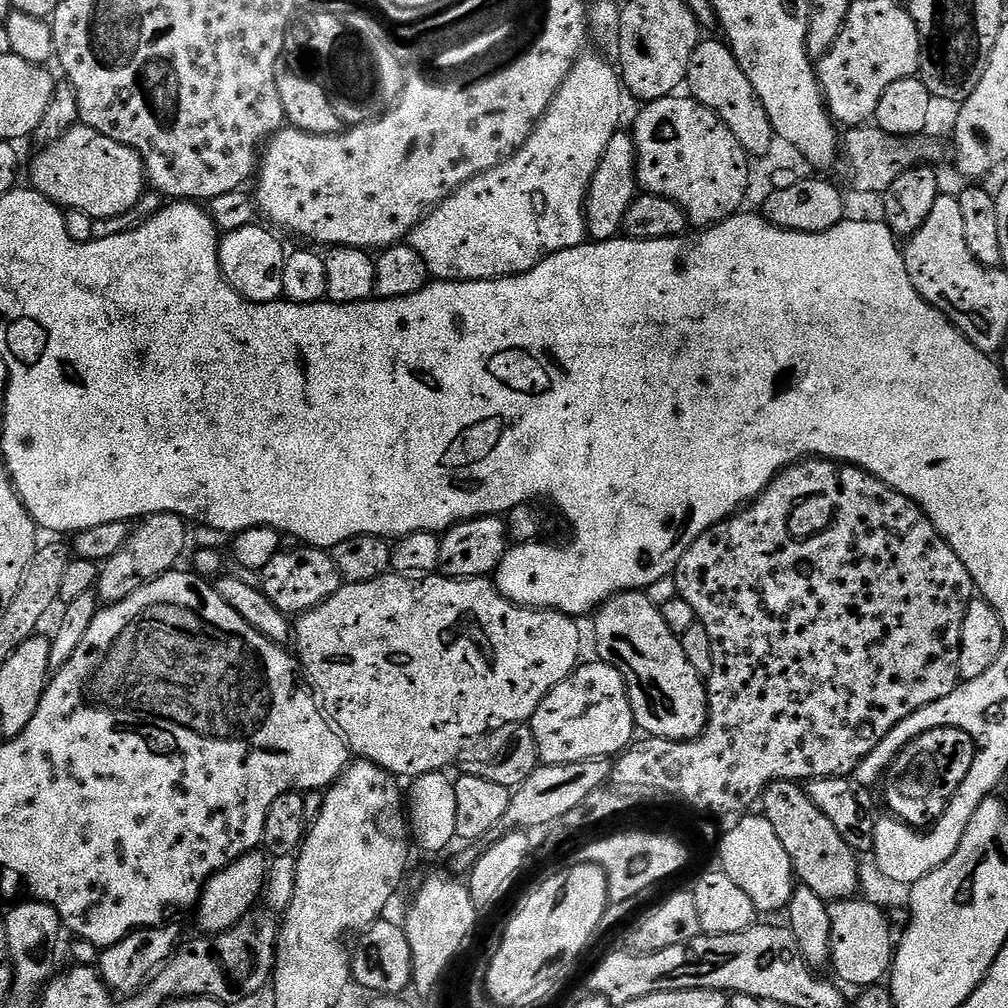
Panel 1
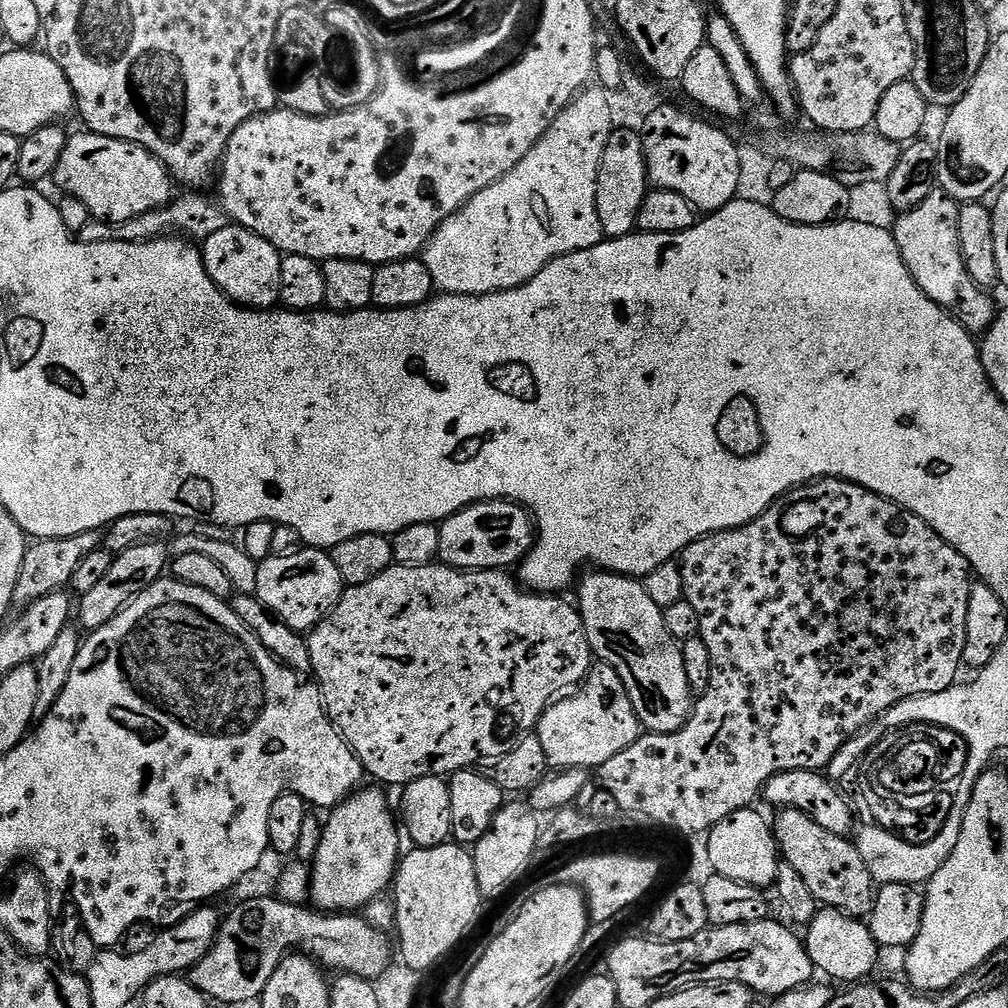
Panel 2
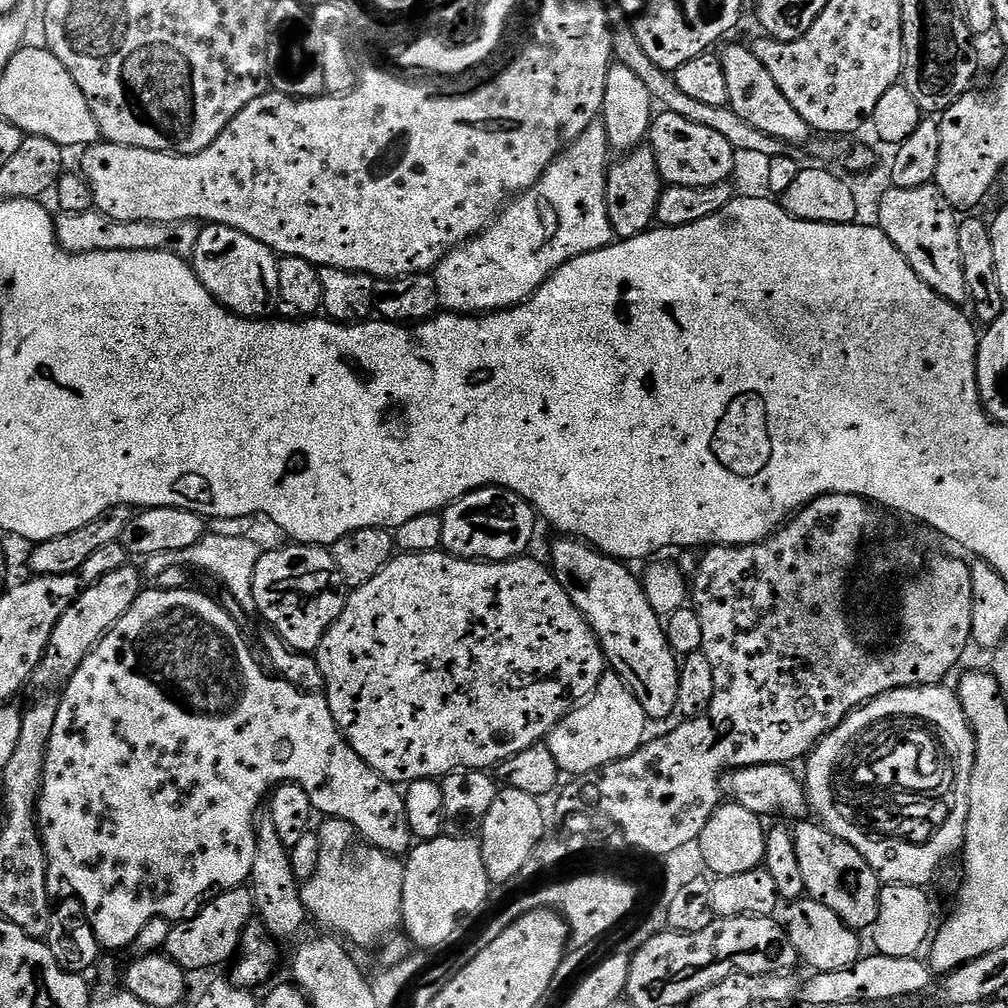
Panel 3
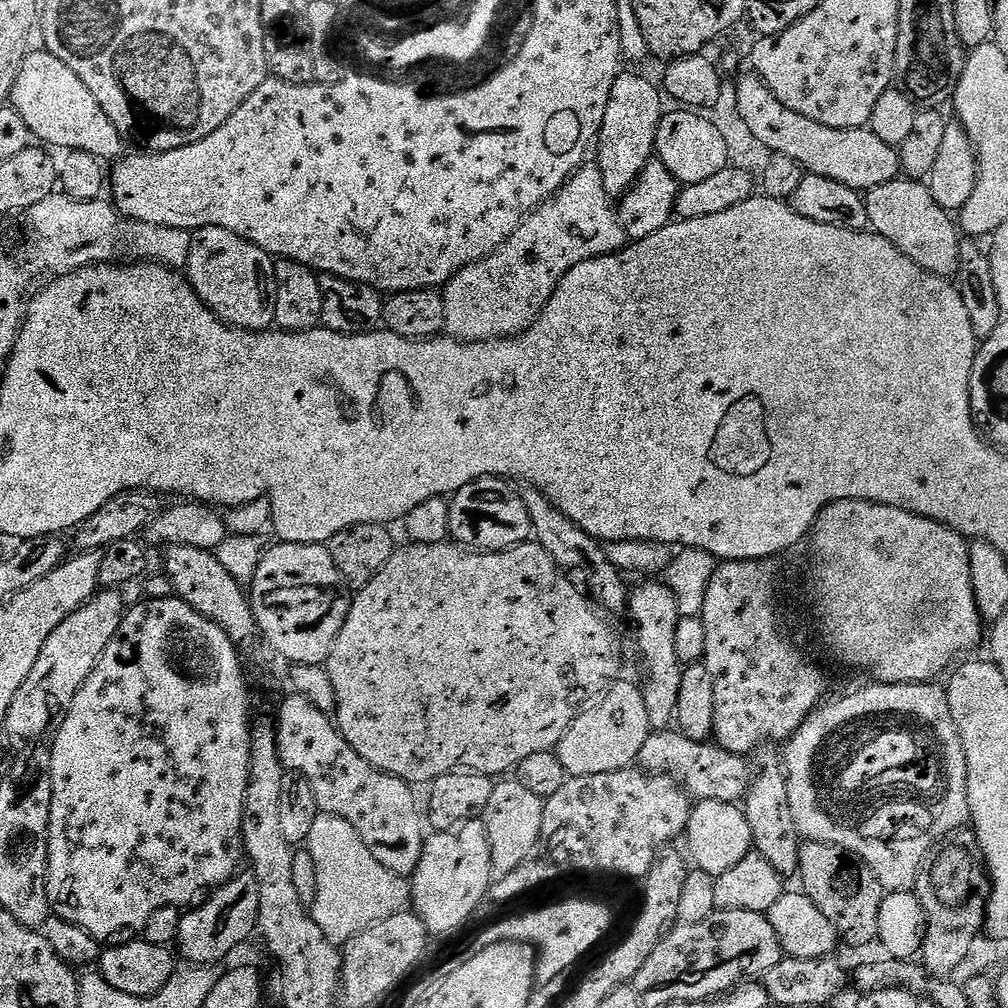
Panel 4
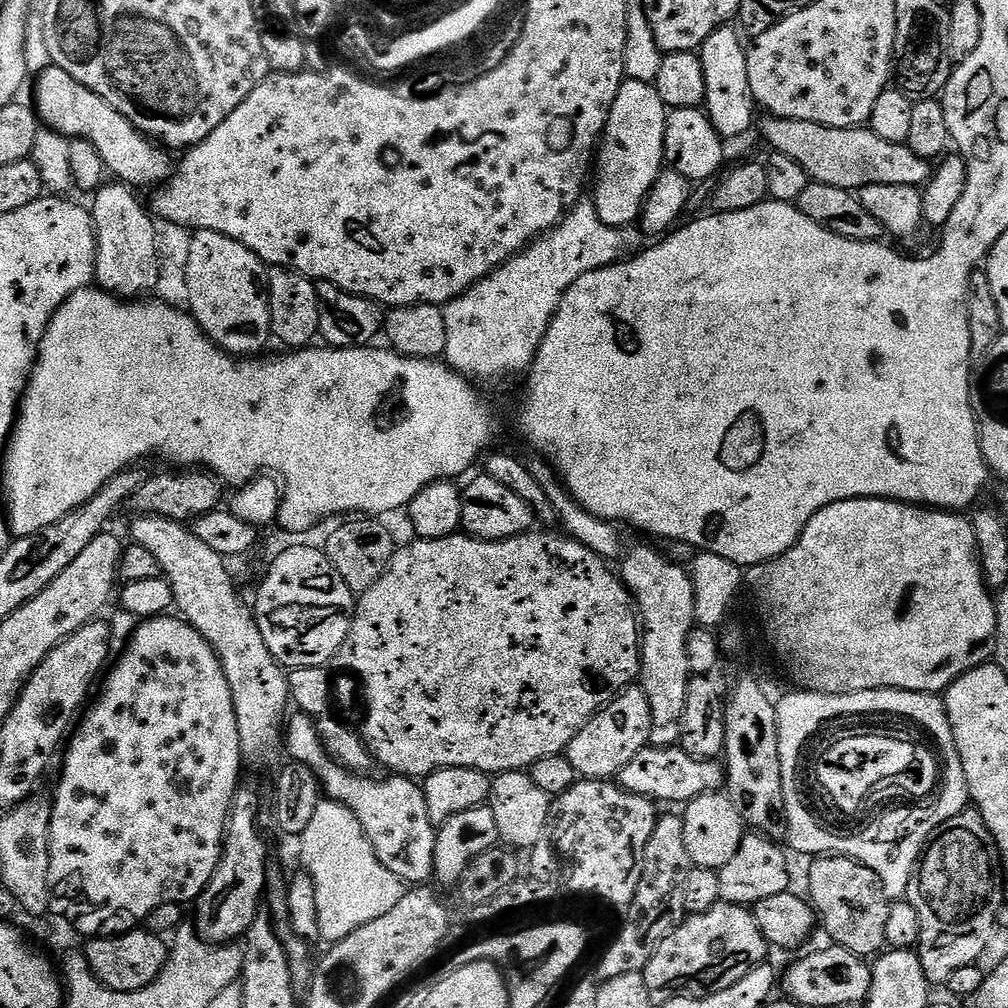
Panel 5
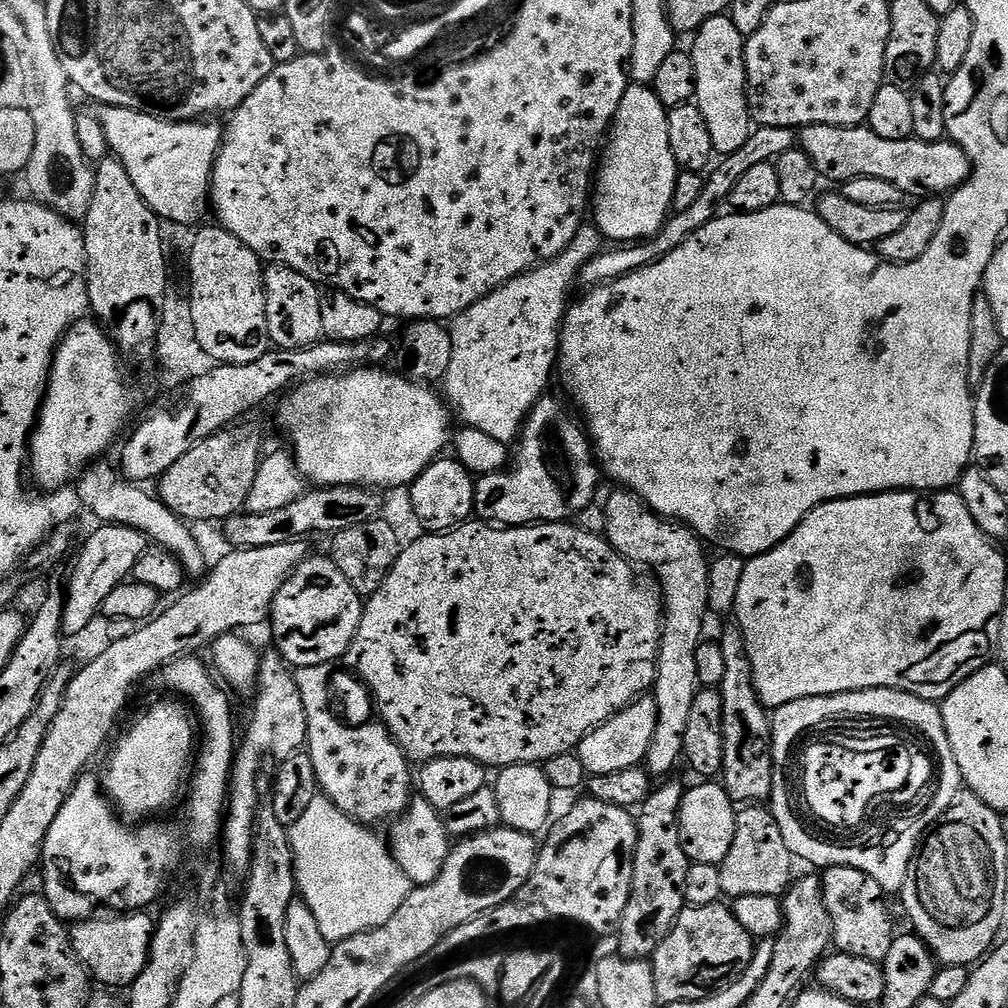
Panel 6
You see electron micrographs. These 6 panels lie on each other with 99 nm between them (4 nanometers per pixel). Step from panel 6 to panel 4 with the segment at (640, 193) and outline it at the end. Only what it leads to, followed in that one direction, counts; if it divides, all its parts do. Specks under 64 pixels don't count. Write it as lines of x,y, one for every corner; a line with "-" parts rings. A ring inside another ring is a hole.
625,71
617,76
614,90
610,90
610,102
606,106
606,118
602,118
598,147
594,163
602,174
602,186
606,186
609,198
619,198
642,174
646,162
653,159
656,151
656,135
660,125
662,92
644,76
-
600,148
600,149
599,149

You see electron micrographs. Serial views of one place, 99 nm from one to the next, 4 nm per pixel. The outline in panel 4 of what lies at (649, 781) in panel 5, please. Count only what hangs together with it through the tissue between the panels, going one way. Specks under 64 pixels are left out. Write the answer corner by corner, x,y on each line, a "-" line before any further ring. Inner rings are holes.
656,730
653,731
646,738
646,743
642,745
642,750
640,751
640,759
638,761
639,767
643,769
645,772
650,772
654,776
670,776
673,780
676,781
677,784
680,785
681,788
684,789
685,792
688,793
689,797
693,801
699,802
702,800
709,800
710,802
726,802
727,804
739,805
741,801
743,801
744,797
748,795
750,791
750,785
754,780
754,772
750,767
748,769
749,761
742,756
736,756
730,750
726,750
725,748
720,747
719,744
715,742
701,742
699,740
691,740
690,738
686,738
679,730

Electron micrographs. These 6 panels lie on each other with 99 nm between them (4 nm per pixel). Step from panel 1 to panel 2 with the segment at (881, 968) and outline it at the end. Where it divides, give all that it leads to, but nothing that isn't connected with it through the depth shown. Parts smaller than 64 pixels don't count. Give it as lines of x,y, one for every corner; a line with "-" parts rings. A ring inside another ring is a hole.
821,907
807,925
806,947
812,959
813,969
825,972
832,980
852,980
848,982
864,982
876,968
880,960
882,948
876,943
874,934
863,919
848,916
833,908

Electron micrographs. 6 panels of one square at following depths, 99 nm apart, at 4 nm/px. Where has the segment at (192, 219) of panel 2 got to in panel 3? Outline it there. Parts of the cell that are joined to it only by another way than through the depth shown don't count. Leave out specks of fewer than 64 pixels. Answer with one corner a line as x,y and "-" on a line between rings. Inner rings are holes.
95,210
86,214
65,212
55,217
56,236
67,252
101,252
102,250
154,250
169,251
176,256
191,257
198,246
201,225
195,220
173,224
162,222
118,222

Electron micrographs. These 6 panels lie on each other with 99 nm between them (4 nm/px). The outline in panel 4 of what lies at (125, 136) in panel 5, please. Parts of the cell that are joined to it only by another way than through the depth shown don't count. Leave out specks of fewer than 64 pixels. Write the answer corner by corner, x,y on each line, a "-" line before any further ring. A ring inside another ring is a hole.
46,50
39,51
29,51
24,59
22,70
14,82
11,107
22,114
22,122
26,122
37,141
45,140
40,142
53,144
48,145
53,149
94,154
105,162
119,161
125,155
126,140
118,134
114,122
106,118
102,106
98,106
98,98
86,90
86,82
82,82
82,78
78,78
78,74
74,74
66,62
54,58
54,54

